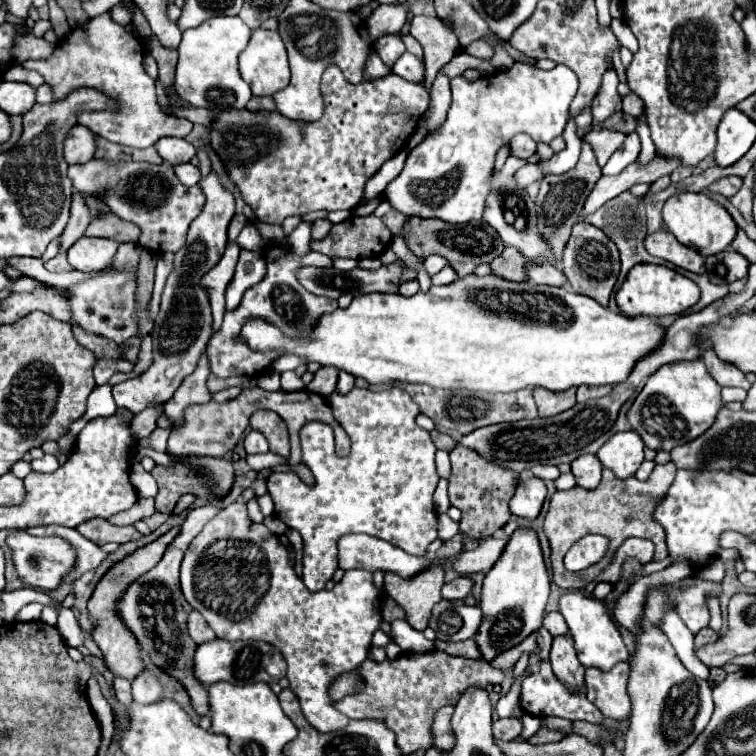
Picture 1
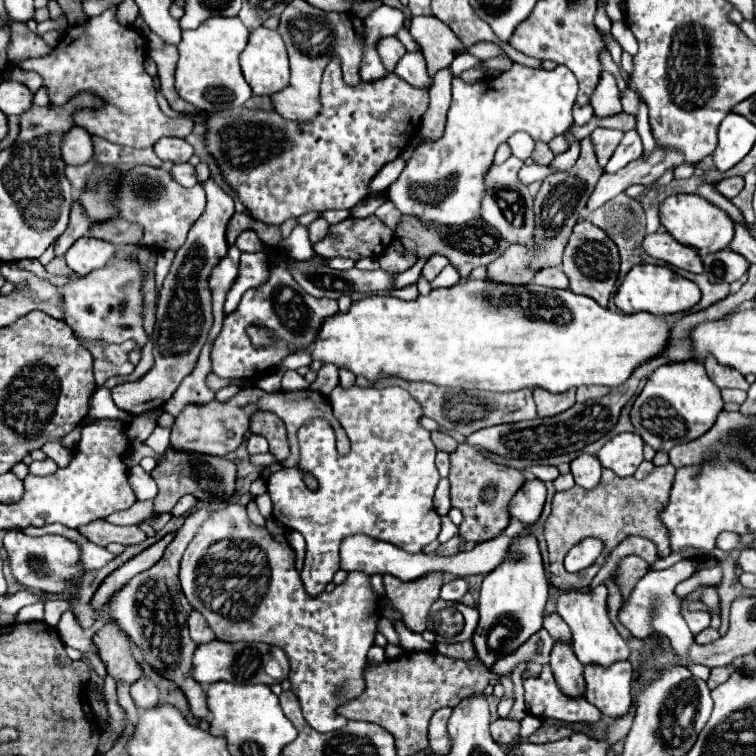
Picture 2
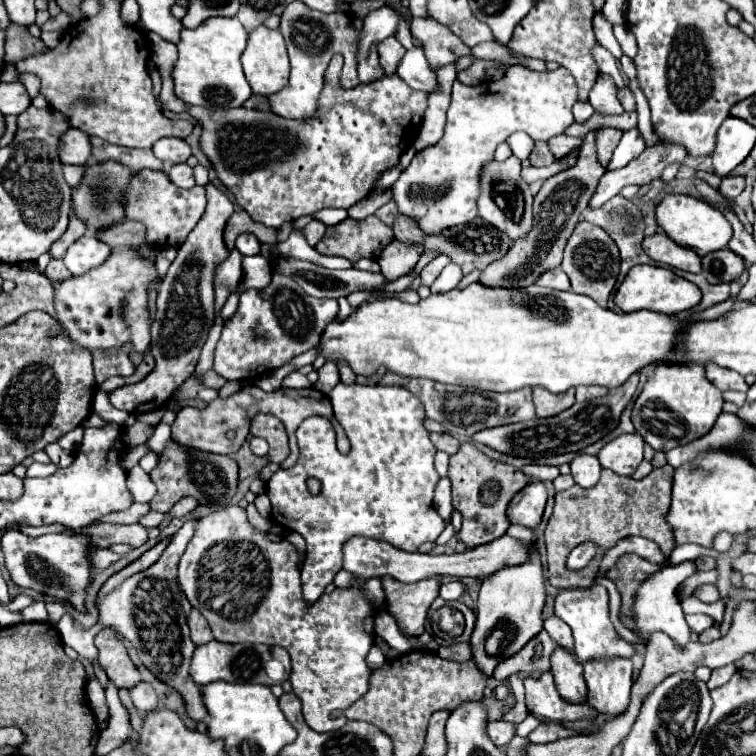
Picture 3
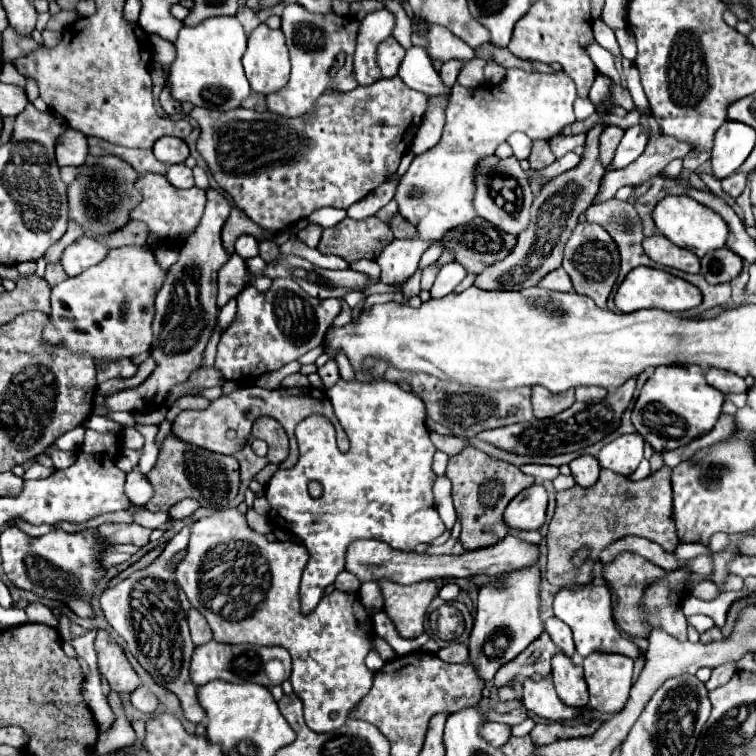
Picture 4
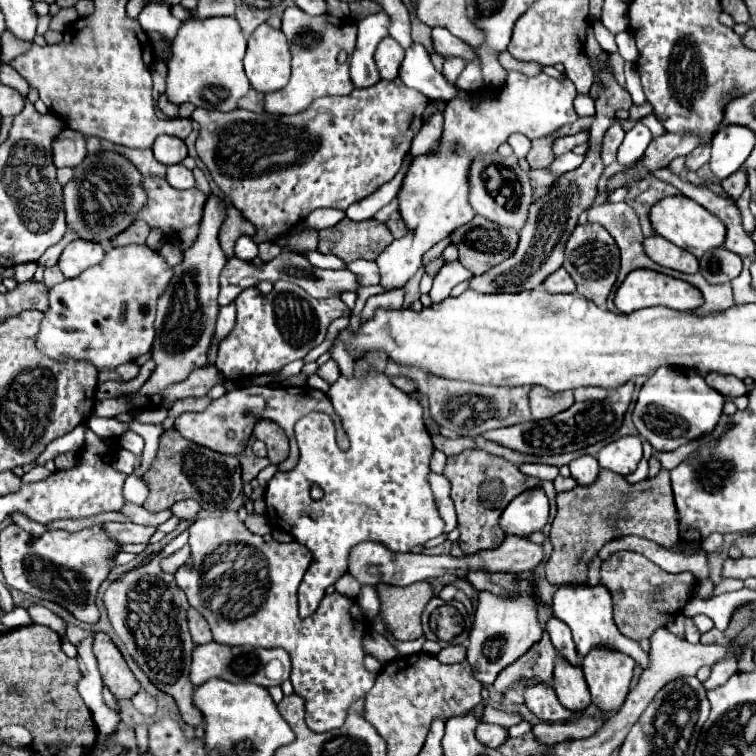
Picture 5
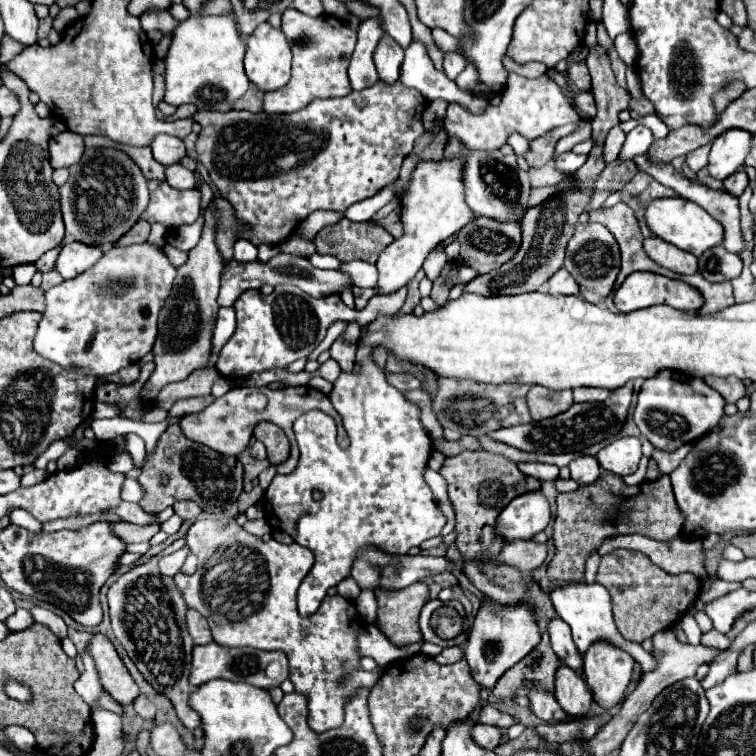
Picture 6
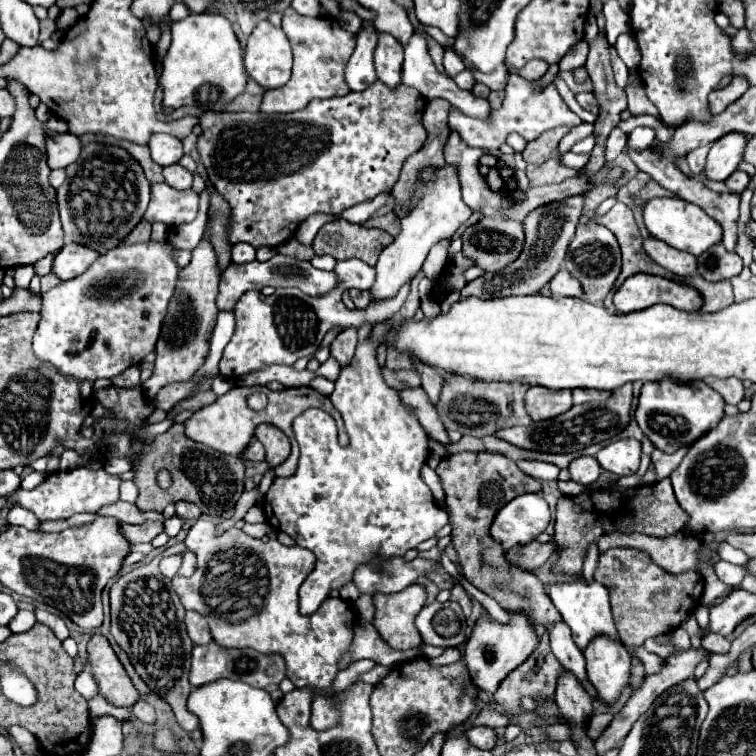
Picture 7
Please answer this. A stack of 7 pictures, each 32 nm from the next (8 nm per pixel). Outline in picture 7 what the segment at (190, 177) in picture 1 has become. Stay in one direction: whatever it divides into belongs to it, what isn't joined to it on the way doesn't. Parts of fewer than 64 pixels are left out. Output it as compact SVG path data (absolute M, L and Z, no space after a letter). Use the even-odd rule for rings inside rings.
M172 164L172 166L166 166L164 168L164 178L166 182L176 188L176 190L188 190L192 188L192 180L194 180L194 174L188 172L184 166L180 164Z

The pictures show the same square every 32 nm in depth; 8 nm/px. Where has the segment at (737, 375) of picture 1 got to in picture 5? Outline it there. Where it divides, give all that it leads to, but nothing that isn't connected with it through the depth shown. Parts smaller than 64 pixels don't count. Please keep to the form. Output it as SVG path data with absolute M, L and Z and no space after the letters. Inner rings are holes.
M708 372L704 378L714 390L718 390L720 394L724 394L728 398L746 394L746 384L736 376L720 376L718 372Z

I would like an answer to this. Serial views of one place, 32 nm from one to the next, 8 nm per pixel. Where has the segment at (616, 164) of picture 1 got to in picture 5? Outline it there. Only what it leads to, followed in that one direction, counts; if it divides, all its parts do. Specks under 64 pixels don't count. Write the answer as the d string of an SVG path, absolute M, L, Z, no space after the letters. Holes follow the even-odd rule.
M642 122L634 124L634 126L626 132L626 136L624 136L624 140L622 140L620 148L618 148L616 162L618 162L620 166L630 166L630 164L634 164L634 162L644 154L644 150L646 150L646 146L650 144L650 140L652 140L650 130L648 130Z

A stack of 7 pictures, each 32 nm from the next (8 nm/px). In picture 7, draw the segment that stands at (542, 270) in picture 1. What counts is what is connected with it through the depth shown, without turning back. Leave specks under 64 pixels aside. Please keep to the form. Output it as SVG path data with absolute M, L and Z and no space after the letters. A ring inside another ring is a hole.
M562 268L550 282L548 288L552 296L582 296L582 286L580 282L566 270Z

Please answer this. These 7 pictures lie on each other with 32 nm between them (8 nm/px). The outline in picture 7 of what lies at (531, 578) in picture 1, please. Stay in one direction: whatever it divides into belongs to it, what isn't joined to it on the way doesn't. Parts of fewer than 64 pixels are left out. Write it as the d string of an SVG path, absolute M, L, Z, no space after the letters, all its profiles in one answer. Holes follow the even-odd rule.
M484 610L480 614L480 618L466 642L466 650L464 650L464 662L468 666L472 682L480 690L486 690L490 694L498 688L498 684L504 680L504 676L508 672L512 672L516 666L520 666L530 656L530 652L538 644L536 626L532 624L532 620L524 612L508 612L508 616L510 616L510 622L502 624L502 622L494 620Z

